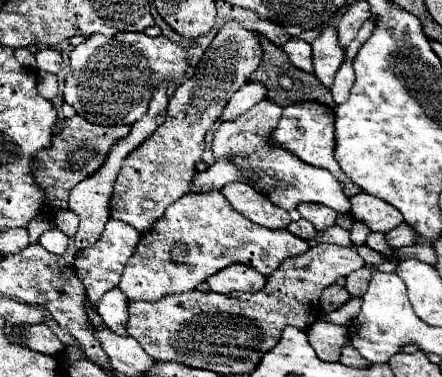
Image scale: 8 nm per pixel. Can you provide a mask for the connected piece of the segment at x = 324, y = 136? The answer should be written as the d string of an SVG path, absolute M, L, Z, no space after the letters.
M293 103L289 107L285 107L283 117L279 121L279 127L273 131L273 143L279 143L281 147L289 149L291 153L295 153L301 161L315 165L315 167L323 167L327 171L331 171L335 178L344 185L344 192L348 198L362 192L362 189L354 184L348 178L341 167L337 165L337 161L333 161L333 109L329 109L327 105L321 103Z

